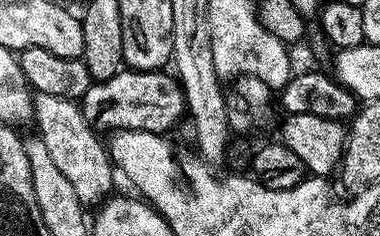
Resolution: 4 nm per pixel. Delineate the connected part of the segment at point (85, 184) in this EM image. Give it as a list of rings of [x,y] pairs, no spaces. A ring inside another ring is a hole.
[[[38,92],[33,97],[33,120],[37,124],[36,131],[43,146],[47,146],[55,166],[59,166],[59,171],[67,177],[67,182],[71,182],[81,203],[86,206],[100,205],[114,191],[115,165],[109,159],[108,147],[100,140],[102,137],[82,114],[80,103]]]

